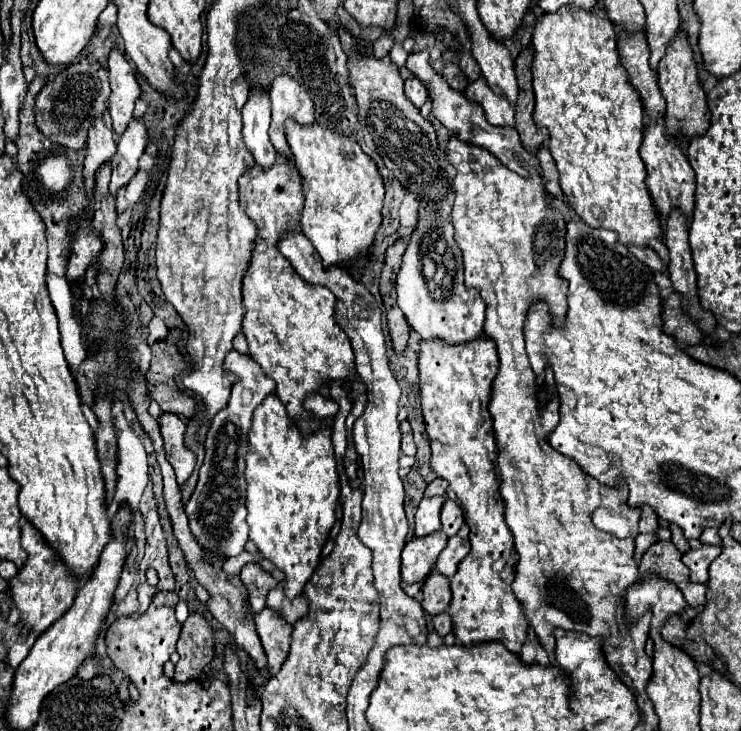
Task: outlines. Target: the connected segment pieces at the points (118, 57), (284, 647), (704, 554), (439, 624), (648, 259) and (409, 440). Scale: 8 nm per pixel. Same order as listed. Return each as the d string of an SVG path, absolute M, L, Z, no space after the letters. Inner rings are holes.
M113 48L109 56L109 84L109 114L113 120L113 132L123 134L133 118L133 108L141 90L135 80L135 68L121 48Z
M267 606L253 616L253 622L255 622L257 634L261 638L261 644L265 648L265 654L269 660L269 670L271 670L271 674L275 674L275 672L279 672L281 664L285 662L285 658L289 654L293 626Z
M703 544L701 548L689 550L681 556L683 564L691 570L691 582L701 582L701 584L707 582L707 568L709 568L711 560L715 560L715 556L719 556L719 552L721 552L719 546Z
M447 612L433 616L433 628L439 636L445 636L451 632L451 616Z
M628 246L631 250L631 254L635 254L635 257L644 262L653 271L662 271L666 266L666 263L657 256L657 252L653 248L637 248L637 246Z
M401 422L401 450L405 456L415 456L415 442L413 442L413 434L411 434L411 426L409 422Z

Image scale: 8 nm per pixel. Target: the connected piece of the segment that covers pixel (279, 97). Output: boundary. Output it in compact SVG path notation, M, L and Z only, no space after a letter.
M289 74L275 76L275 80L269 88L269 96L271 96L271 102L273 102L273 120L271 120L271 128L269 128L271 144L287 160L295 162L293 156L291 156L289 144L285 140L285 134L283 134L285 120L295 118L299 124L313 122L315 120L313 100L307 94L307 90Z

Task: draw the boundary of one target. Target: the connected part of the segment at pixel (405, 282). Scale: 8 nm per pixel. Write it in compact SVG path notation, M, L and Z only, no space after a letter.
M419 200L419 220L409 236L395 288L399 308L403 310L409 326L421 338L441 338L449 344L459 344L475 340L483 334L483 298L479 296L479 290L465 288L463 260L461 250L453 238L451 216L435 202Z

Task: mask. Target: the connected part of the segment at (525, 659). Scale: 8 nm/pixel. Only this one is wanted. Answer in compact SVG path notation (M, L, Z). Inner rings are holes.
M529 638L523 646L523 652L521 652L521 662L523 664L535 664L539 660L539 656L543 656L543 650L541 650L541 644L537 638Z

